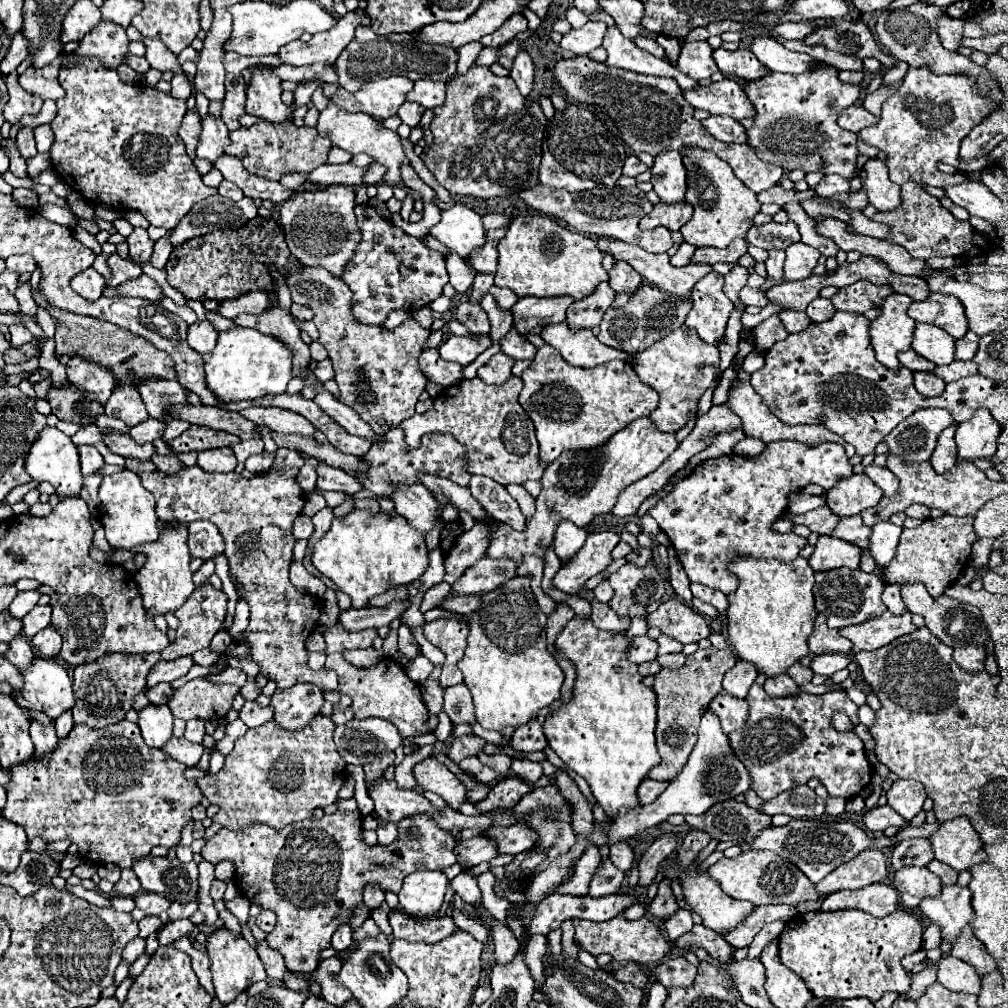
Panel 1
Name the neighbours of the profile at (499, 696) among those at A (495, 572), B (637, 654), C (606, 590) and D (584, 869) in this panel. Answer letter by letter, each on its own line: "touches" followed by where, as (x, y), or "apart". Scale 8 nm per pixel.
A: touches (499, 586)
B: apart
C: apart
D: apart

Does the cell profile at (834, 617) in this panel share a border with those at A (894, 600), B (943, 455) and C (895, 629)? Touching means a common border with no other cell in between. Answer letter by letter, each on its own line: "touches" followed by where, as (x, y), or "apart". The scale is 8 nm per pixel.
A: touches (881, 598)
B: apart
C: touches (862, 621)

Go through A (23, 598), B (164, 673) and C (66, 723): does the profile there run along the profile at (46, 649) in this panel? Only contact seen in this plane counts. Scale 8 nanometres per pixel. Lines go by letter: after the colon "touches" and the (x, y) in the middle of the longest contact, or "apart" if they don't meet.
A: apart
B: apart
C: apart

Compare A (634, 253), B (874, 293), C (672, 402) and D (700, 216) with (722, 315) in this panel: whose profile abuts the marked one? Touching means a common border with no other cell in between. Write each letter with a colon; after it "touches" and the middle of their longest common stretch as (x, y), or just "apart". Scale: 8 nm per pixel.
A: touches (698, 281)
B: apart
C: touches (699, 336)
D: apart

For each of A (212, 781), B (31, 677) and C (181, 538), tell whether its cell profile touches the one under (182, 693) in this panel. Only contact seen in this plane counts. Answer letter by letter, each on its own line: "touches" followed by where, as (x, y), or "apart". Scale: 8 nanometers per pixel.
A: apart
B: apart
C: apart

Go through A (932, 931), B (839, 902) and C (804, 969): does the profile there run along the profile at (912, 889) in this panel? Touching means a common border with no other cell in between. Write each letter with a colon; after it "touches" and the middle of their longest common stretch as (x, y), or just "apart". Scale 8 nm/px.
A: apart
B: touches (897, 893)
C: touches (906, 908)

